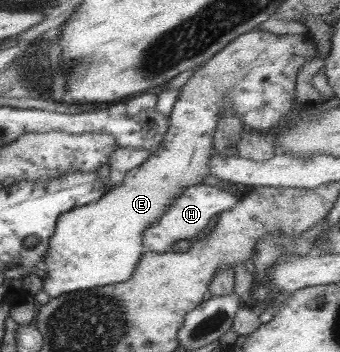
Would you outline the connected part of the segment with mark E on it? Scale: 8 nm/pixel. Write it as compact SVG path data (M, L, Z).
M255 28L231 40L230 44L217 54L213 54L197 71L193 72L185 84L179 88L178 96L168 115L167 130L163 140L159 142L159 148L151 151L143 164L128 170L120 184L104 192L95 202L73 207L57 216L53 235L49 237L47 253L41 262L45 269L45 277L42 278L43 292L49 296L49 299L67 292L74 293L92 286L107 286L107 284L115 284L131 278L135 265L144 252L141 244L143 231L149 225L153 225L163 215L165 209L169 209L173 199L179 197L183 189L201 184L203 177L208 175L209 157L211 157L213 144L212 134L215 133L219 111L223 107L231 107L233 113L241 119L244 128L252 132L270 135L279 126L291 120L295 114L293 99L297 85L295 82L297 71L303 63L309 61L309 57L318 56L311 37L309 32L273 34Z

